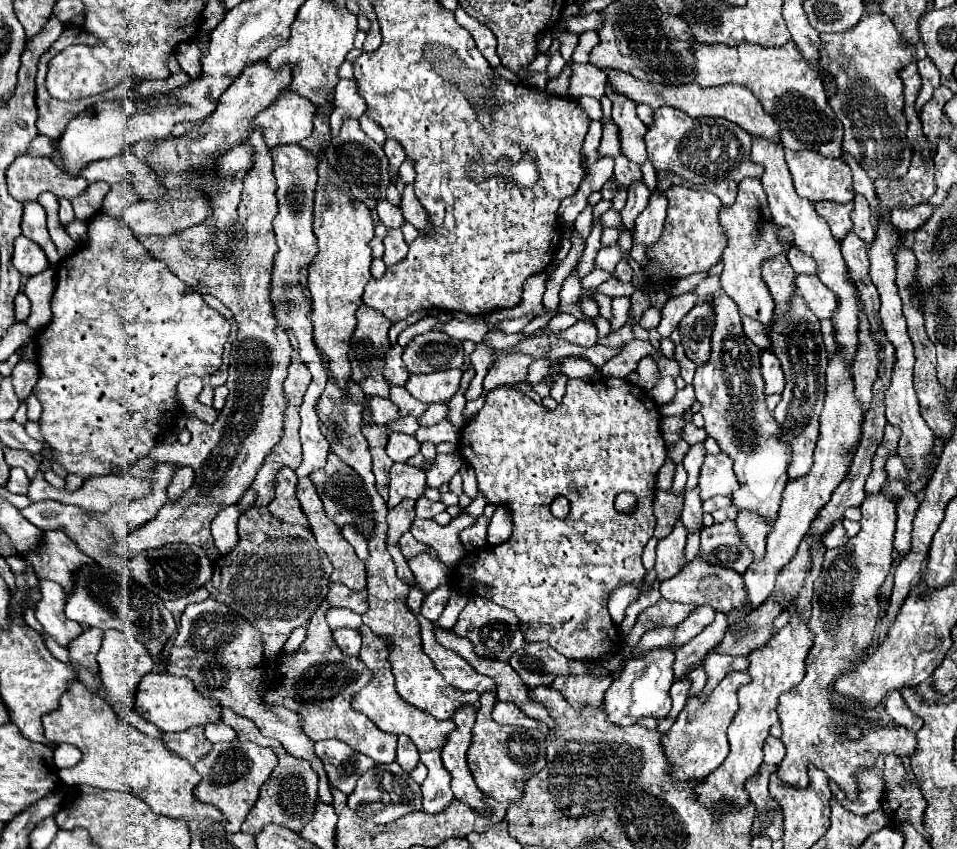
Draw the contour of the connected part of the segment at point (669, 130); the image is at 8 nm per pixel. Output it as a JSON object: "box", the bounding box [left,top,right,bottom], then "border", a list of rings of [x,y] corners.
{"box":[646,107,764,183],"border":[[[660,107],[654,111],[654,123],[648,127],[648,133],[646,133],[646,147],[648,147],[648,159],[654,163],[654,167],[658,171],[666,169],[666,171],[674,171],[676,175],[680,175],[682,179],[686,181],[692,181],[692,183],[708,183],[708,181],[736,181],[740,183],[742,179],[746,177],[762,177],[764,173],[764,167],[762,165],[756,165],[752,159],[750,159],[750,133],[746,133],[742,127],[730,123],[730,121],[724,121],[724,119],[712,119],[712,117],[702,117],[700,121],[698,119],[692,119],[688,117],[686,113],[682,113],[680,109],[674,109],[674,107]]]}

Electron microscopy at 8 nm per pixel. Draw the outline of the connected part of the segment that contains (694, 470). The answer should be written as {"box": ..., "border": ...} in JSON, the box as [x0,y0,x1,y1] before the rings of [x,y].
{"box":[684,443,706,489],"border":[[[702,443],[698,445],[692,445],[688,455],[684,457],[684,467],[688,471],[688,483],[686,483],[686,489],[692,489],[698,485],[698,475],[700,475],[700,467],[704,463],[704,455],[706,455],[706,449]]]}

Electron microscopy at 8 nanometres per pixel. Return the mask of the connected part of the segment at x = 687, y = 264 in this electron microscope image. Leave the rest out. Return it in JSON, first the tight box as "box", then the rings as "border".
{"box":[640,185,728,283],"border":[[[674,185],[666,191],[666,197],[668,197],[668,215],[664,231],[660,239],[646,251],[650,263],[640,265],[648,273],[650,283],[666,283],[688,277],[692,273],[708,271],[712,265],[720,261],[724,245],[728,245],[728,241],[724,241],[724,229],[720,229],[718,223],[722,201],[714,193]]]}

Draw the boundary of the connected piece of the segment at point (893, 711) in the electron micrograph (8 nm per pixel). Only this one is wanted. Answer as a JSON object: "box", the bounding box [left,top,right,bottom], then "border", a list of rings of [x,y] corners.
{"box":[884,691,924,731],"border":[[[892,691],[892,693],[888,695],[884,707],[886,707],[886,713],[888,713],[898,725],[902,725],[902,727],[906,727],[906,729],[910,729],[910,731],[920,731],[920,729],[922,729],[922,723],[924,723],[924,721],[908,709],[908,705],[906,705],[906,701],[902,699],[900,691]]]}

